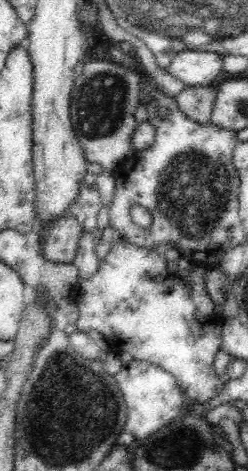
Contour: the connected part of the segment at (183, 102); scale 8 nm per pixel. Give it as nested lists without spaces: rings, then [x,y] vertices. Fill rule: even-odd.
[[[192,85],[186,86],[182,92],[172,96],[179,110],[197,123],[210,121],[215,102],[214,86]]]

